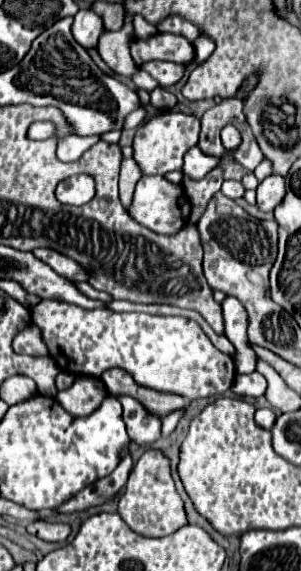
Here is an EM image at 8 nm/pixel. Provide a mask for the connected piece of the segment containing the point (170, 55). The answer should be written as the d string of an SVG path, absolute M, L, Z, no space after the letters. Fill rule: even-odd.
M156 33L148 39L134 39L130 45L134 63L140 67L146 61L162 59L180 65L188 65L196 59L194 45L186 37L176 37L172 33Z

